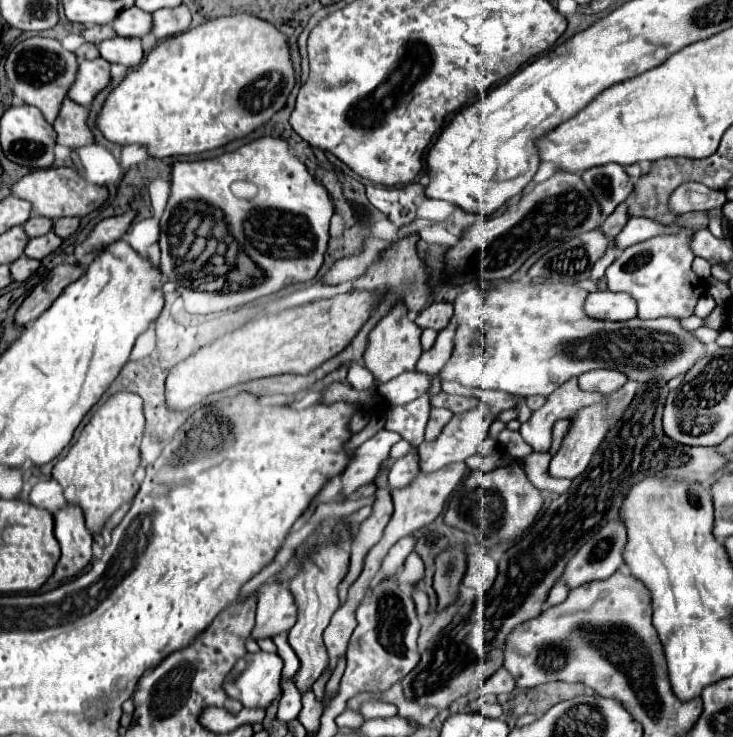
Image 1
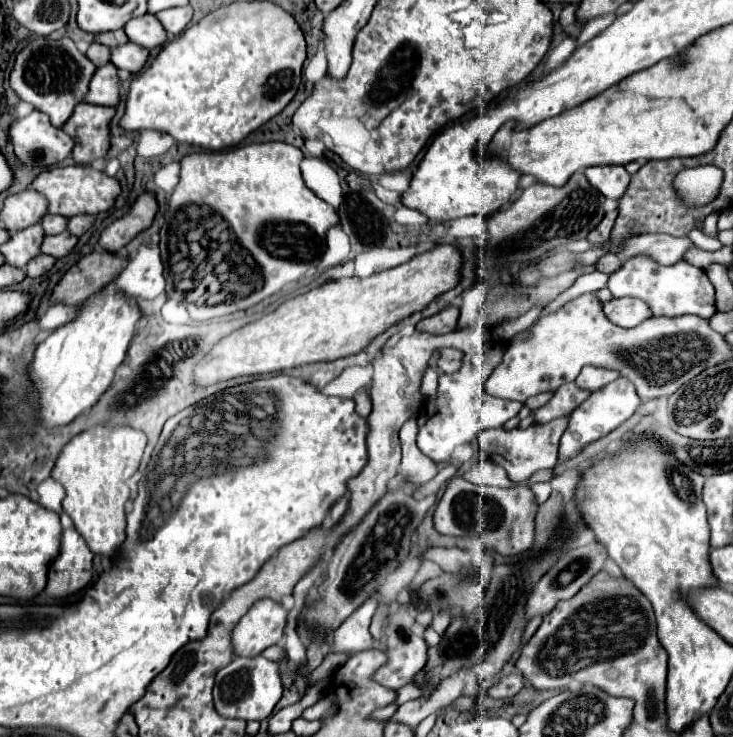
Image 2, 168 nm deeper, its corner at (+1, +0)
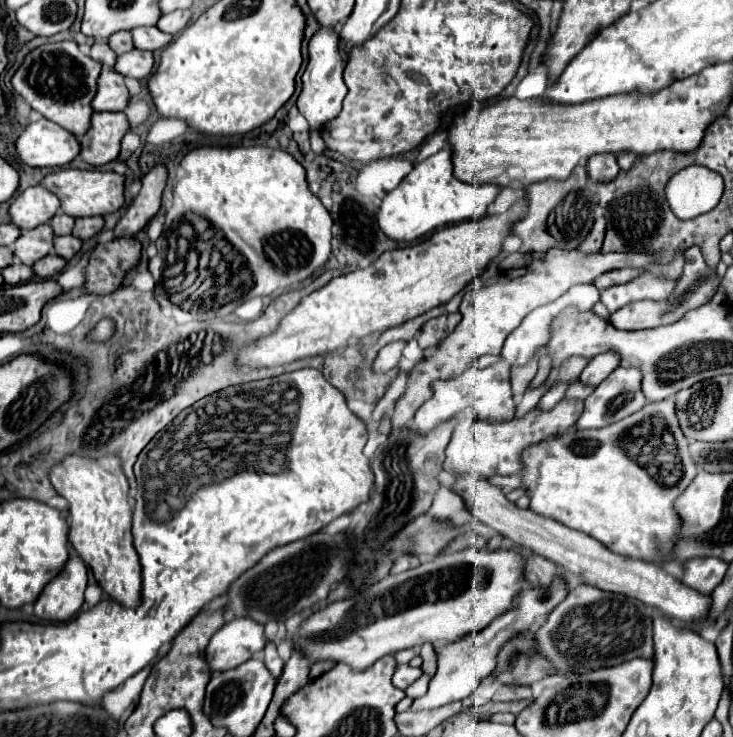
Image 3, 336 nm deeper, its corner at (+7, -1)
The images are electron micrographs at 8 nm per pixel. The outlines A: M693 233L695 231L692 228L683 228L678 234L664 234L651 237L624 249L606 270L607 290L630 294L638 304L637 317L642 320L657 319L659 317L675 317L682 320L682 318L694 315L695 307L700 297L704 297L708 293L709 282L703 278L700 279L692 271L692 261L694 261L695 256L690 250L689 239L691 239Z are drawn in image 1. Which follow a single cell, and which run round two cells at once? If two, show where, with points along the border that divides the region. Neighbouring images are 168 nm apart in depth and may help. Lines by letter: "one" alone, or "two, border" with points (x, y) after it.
A: one

